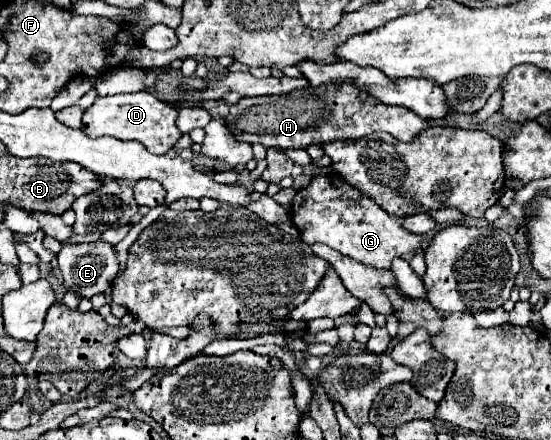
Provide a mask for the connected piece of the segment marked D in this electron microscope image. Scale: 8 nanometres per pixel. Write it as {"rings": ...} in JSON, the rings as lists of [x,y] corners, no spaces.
{"rings":[[[136,92],[136,94],[118,94],[118,96],[98,96],[96,102],[82,116],[82,130],[88,132],[90,138],[112,136],[118,140],[136,140],[144,144],[154,154],[168,152],[178,138],[182,136],[176,128],[178,110],[160,102],[152,92]]]}

